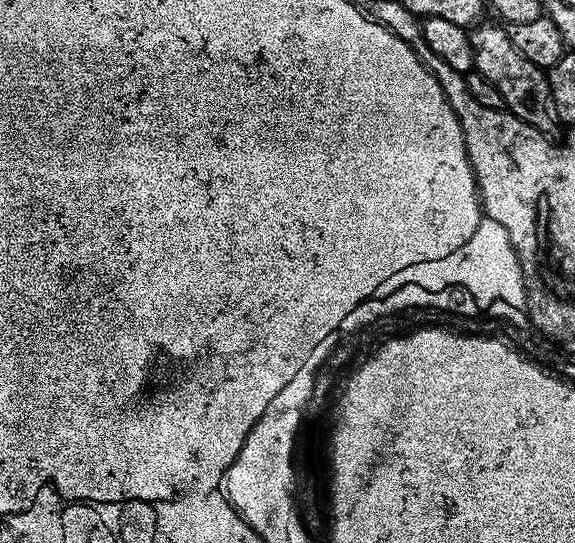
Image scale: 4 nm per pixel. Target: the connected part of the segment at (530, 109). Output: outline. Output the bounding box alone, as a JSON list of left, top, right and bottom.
[471,22,554,133]

